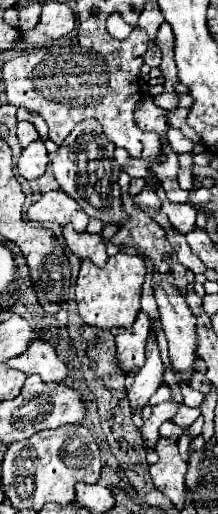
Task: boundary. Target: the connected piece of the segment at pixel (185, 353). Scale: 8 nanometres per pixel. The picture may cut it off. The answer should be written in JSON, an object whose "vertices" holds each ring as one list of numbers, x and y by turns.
{"vertices":[[152,271,152,289,154,289,156,303,158,303,162,329,164,329,166,339,168,339,170,361,172,361,174,369,180,371,180,375,182,375,182,383,188,383,190,373,194,371,194,369,192,369,192,363,194,363,194,359,198,357,198,355,196,355,196,333,194,333,196,317,190,313,188,305,184,303,184,297,182,297,180,289,174,287,174,285,170,285,170,283,166,281,166,277,168,277,168,275,164,275,164,273,160,273,160,271]]}

